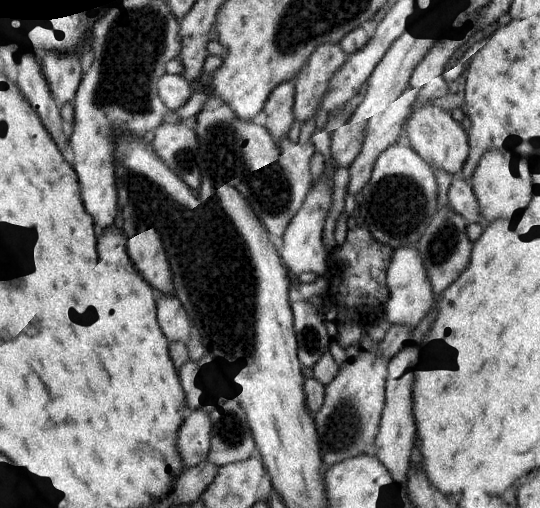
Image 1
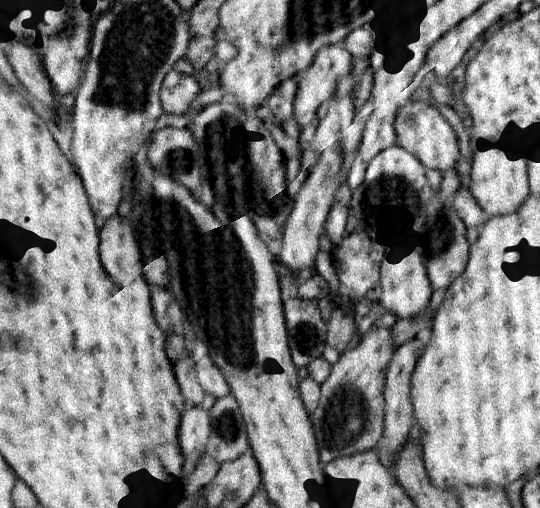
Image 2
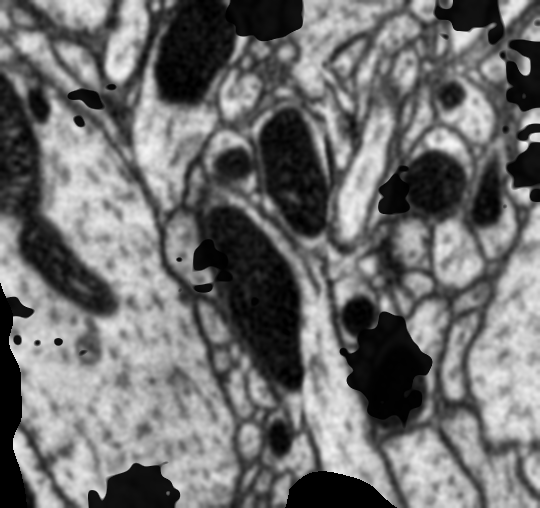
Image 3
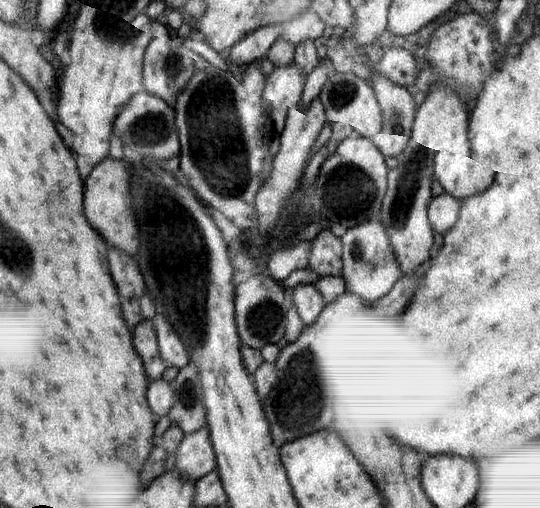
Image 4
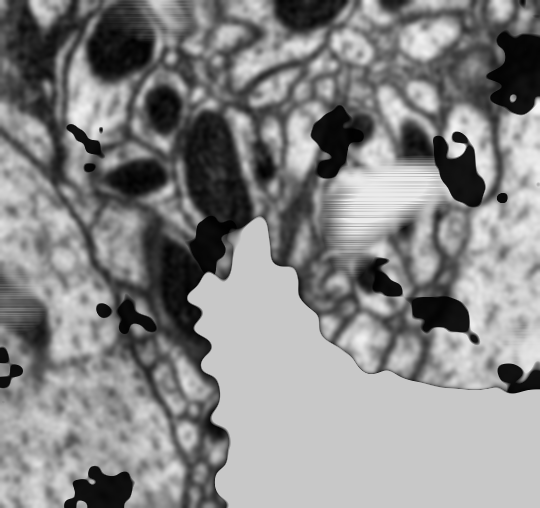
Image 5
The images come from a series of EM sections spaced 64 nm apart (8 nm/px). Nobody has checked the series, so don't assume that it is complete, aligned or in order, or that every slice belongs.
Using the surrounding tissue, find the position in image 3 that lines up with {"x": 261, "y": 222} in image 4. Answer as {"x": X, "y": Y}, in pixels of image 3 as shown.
{"x": 346, "y": 218}

